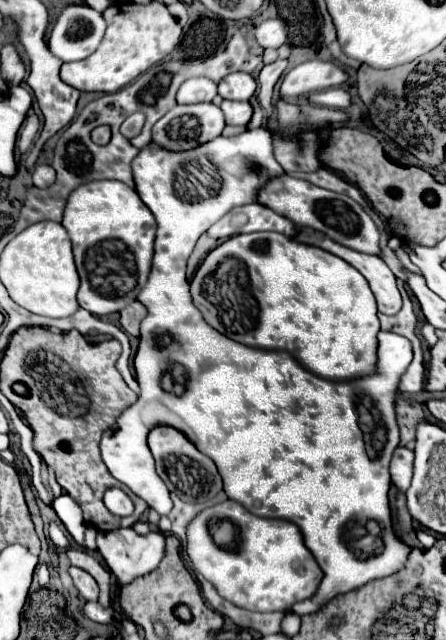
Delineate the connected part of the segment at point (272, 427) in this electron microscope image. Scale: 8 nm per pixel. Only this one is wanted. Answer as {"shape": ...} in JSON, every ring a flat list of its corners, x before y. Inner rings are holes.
{"shape":[[259,127,259,129,247,129,243,131,241,135,235,135,235,137,215,137,213,141,207,141,205,145,199,145,197,149,189,149,189,151,169,151,169,149,161,149,161,145,153,145,149,143,147,147,143,147,139,151,139,155,133,159,133,179,135,179,135,191,139,193,141,201,149,207,149,211,155,215,157,219,157,239,155,239,155,257,153,257,153,269,151,269,151,275,149,275,149,281,145,283,145,287,141,289,139,293,139,301,147,307,147,317,141,321,140,325,140,336,139,336,139,351,137,351,137,357,135,357,135,373,137,373,137,383,139,383,139,399,129,407,125,409,117,423,113,427,109,427,105,433,103,433,103,439,101,439,101,457,109,469,109,473,121,481,123,485,127,485,137,497,141,497,151,509,155,509,159,515,167,515,171,511,171,499,169,499,169,489,165,487,165,483,159,477,156,472,155,460,151,454,151,451,147,445,147,436,149,431,157,425,169,425,169,427,175,427,177,431,183,429,183,425,189,425,189,429,193,429,193,433,197,433,197,437,187,437,189,441,193,441,193,445,197,445,197,449,201,453,205,453,207,457,213,459,213,463,217,465,217,471,221,473,221,479,223,479,223,491,227,493,229,499,241,503,249,513,257,515,257,517,273,517,273,519,287,519,291,523,295,523,303,537,305,537,305,545,309,547,309,551,315,555,317,563,321,565,323,573,325,573,325,579,321,581,319,585,319,591,315,593,315,597,311,599,305,599,301,603,295,603,293,607,293,613,297,615,311,615,311,613,317,613,329,599,333,599,335,595,341,595,341,593,349,593,353,589,359,589,371,581,377,581,377,579,385,579,389,575,393,575,395,571,401,571,405,569,407,565,407,557,411,553,411,547,407,543,403,543,397,533,393,531,393,523,391,523,391,507,389,507,389,487,391,487,391,479,389,479,389,461,391,461,391,453,393,449,399,445,399,429,397,429,397,423,395,423,395,391,399,387,399,379,401,379,401,373,409,367,411,359,413,359,413,349,411,349,411,341,397,335,397,333,389,333,389,331,379,331,377,335,377,373,373,377,363,377,363,379,353,379,353,381,341,381,341,383,335,383,335,381,325,381,309,371,305,371,289,353,281,353,281,351,261,351,261,349,251,349,251,347,245,347,241,343,235,343,231,341,229,337,217,333,213,327,209,327,205,323,205,319,201,317,201,313,195,309,195,305,191,303,191,293,189,293,189,283,185,279,185,265,187,265,187,257,191,255,197,239,217,221,221,219,227,211,231,211,235,205,245,205,245,203,253,203,257,199,257,193,259,189,267,183,267,179,273,179,279,175,279,163,275,161,273,157,273,133,267,129,267,127],[235,161,241,161,243,165,253,165,253,171,251,173,241,173,241,175,233,175,229,173,227,169,223,169,223,165,235,165],[179,363,183,365,183,371,187,373,187,379,185,383,181,383,183,387,183,393,177,395,177,383,163,383,163,377,169,375,169,369],[351,521,377,521,383,529,383,553,381,555,371,555,367,559,359,559,355,557,355,553,345,545,343,541,343,527]]}

